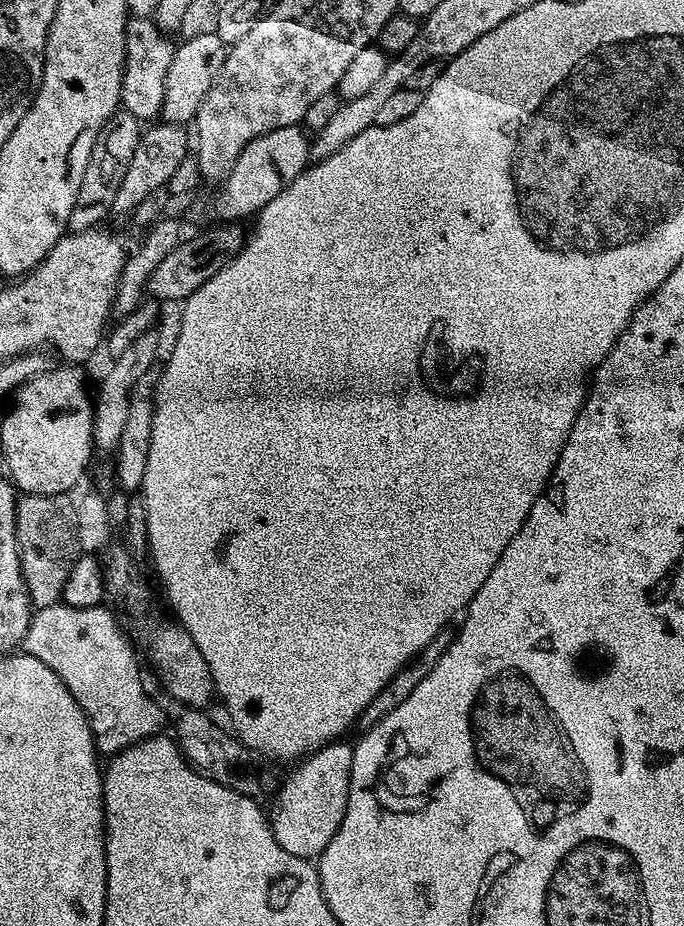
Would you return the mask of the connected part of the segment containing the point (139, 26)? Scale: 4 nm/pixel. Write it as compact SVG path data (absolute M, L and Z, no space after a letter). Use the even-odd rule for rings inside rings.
M129 15L126 26L126 58L120 91L123 111L134 114L141 122L155 121L163 113L166 76L170 74L170 62L175 53L173 37L157 26L152 16Z

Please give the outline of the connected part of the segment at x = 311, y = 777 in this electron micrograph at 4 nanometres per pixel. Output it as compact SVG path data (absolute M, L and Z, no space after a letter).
M329 742L303 757L276 792L276 806L271 815L275 841L288 854L307 860L319 857L345 817L353 772L353 747L345 742Z

